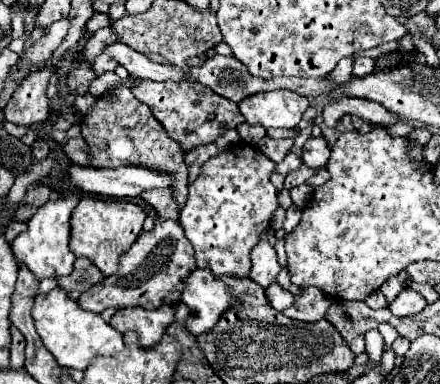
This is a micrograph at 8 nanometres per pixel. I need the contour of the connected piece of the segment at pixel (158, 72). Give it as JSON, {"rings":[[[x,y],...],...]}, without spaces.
{"rings":[[[110,43],[104,47],[104,53],[108,53],[112,59],[116,59],[132,77],[140,79],[152,79],[152,81],[180,81],[180,69],[170,65],[156,65],[146,55],[138,53],[130,45],[124,43]]]}

